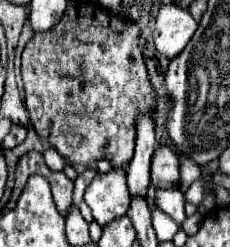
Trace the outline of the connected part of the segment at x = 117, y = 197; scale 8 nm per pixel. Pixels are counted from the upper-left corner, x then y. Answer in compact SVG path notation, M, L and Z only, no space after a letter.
M111 169L109 173L97 173L85 191L85 203L91 207L95 221L105 227L117 217L123 217L129 209L129 191L123 169Z

